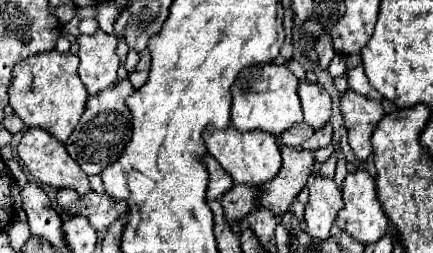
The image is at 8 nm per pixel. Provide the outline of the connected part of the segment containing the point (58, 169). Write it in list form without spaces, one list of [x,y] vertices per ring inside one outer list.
[[[28,128],[18,144],[18,156],[24,162],[24,166],[28,168],[28,172],[34,178],[38,178],[40,182],[44,182],[48,186],[56,186],[56,188],[72,188],[80,196],[90,192],[88,176],[82,172],[82,168],[76,164],[76,160],[66,152],[64,144],[58,142],[56,138],[52,138],[48,132],[44,132],[40,128]]]

